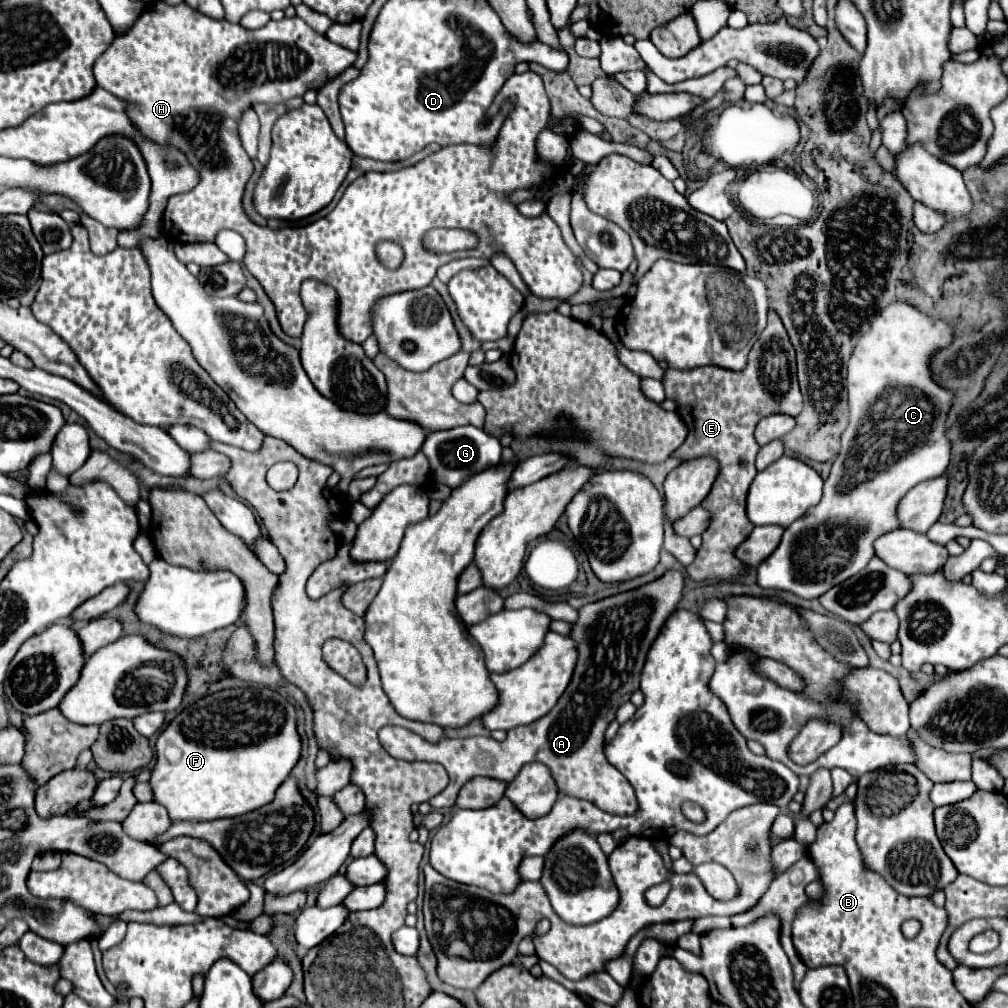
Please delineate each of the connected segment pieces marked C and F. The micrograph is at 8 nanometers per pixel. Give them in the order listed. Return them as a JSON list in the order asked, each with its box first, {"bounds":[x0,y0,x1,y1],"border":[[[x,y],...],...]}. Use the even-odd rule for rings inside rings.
[{"bounds":[757,303,953,599],"border":[[[893,303],[883,309],[853,349],[849,359],[849,409],[851,421],[841,435],[841,451],[823,487],[823,499],[801,519],[785,529],[779,547],[757,567],[757,583],[765,589],[791,591],[803,599],[821,597],[833,585],[859,573],[875,555],[873,541],[899,527],[895,507],[899,499],[917,483],[935,479],[949,465],[949,439],[945,437],[945,417],[951,407],[951,391],[939,387],[929,373],[929,357],[935,349],[949,345],[953,331],[943,321],[923,317],[907,303]]]},{"bounds":[151,687,301,821],"border":[[[239,687],[207,695],[183,709],[157,737],[157,763],[151,771],[153,801],[163,805],[171,821],[213,821],[239,817],[273,801],[275,789],[289,777],[301,755],[301,739],[293,705],[271,687]]]}]

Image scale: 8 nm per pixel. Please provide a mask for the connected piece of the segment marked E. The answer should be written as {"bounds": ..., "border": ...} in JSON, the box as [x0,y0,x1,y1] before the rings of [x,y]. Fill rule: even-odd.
{"bounds":[661,309,803,581],"border":[[[769,309],[767,327],[753,345],[745,369],[741,369],[739,373],[715,365],[683,371],[667,369],[661,383],[665,387],[665,397],[677,403],[677,413],[689,427],[685,443],[671,457],[679,461],[713,457],[719,463],[719,475],[713,483],[713,491],[709,491],[709,495],[701,503],[703,509],[709,511],[711,523],[701,535],[703,545],[699,547],[695,561],[687,567],[687,575],[695,581],[703,581],[709,577],[731,579],[743,571],[743,563],[737,561],[733,551],[739,543],[747,539],[747,535],[753,529],[751,521],[745,515],[745,499],[747,489],[757,473],[755,455],[759,451],[759,445],[753,445],[755,425],[763,417],[775,413],[789,413],[791,417],[797,417],[799,411],[803,409],[795,369],[795,349],[789,341],[781,317],[773,309]],[[781,409],[799,409],[799,411],[781,411]]]}

